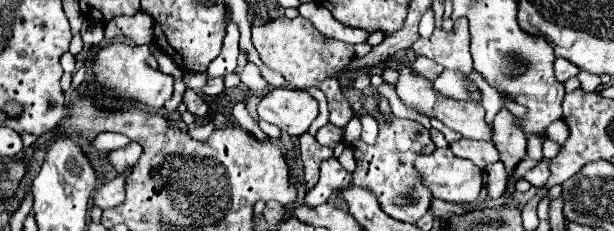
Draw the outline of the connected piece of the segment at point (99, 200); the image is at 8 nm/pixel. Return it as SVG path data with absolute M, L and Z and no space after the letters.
M105 182L93 192L93 204L99 208L113 208L117 202L123 202L123 182Z

